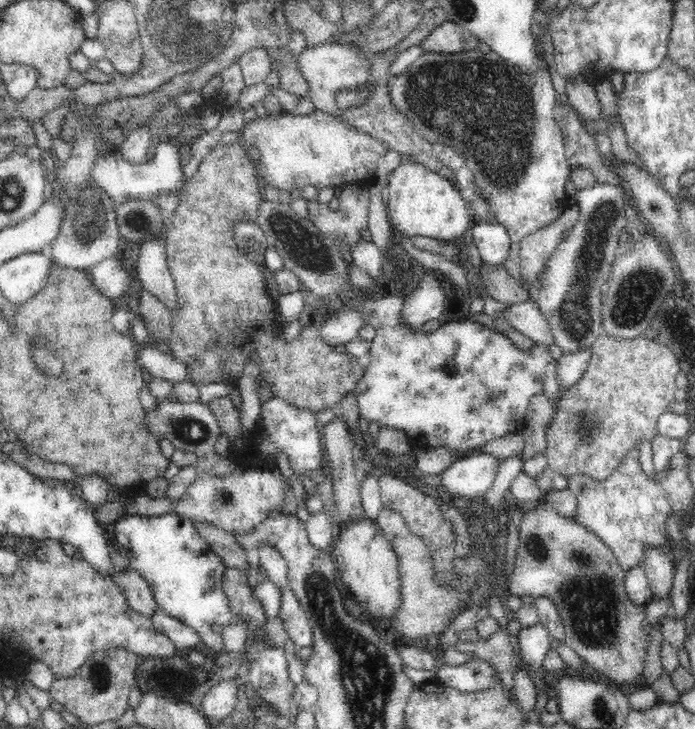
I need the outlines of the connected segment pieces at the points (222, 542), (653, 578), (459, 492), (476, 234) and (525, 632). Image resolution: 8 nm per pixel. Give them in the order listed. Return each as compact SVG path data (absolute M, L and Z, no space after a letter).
M195 523L195 527L208 543L212 552L221 556L227 567L237 568L245 572L250 566L246 559L246 550L236 543L234 534L210 523Z
M644 548L643 570L646 573L653 599L663 601L672 595L674 565L672 558L666 556L660 548Z
M481 451L473 453L455 460L440 474L442 490L448 492L448 496L477 496L482 500L482 494L486 494L495 481L500 461Z
M476 221L472 224L472 236L481 260L490 265L502 265L509 255L511 239L501 224Z
M540 622L530 628L523 628L518 634L520 652L514 654L513 672L522 668L524 672L534 672L543 666L543 662L550 648L551 636Z

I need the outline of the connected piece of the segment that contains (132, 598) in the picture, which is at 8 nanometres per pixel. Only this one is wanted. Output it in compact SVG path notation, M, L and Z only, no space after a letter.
M130 566L117 568L112 572L111 579L120 588L128 606L139 612L142 616L150 617L157 609L154 594L148 585L148 581Z

